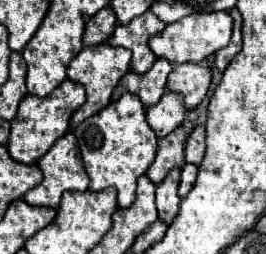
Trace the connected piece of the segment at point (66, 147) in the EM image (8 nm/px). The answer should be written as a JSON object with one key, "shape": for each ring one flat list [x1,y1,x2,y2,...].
{"shape":[[71,131,65,133,63,137,59,137,59,141,55,141,55,145,47,151,47,155,43,155,37,161,37,167,43,173,43,181,41,181,41,185,37,185,35,189,31,189,31,191,27,191,23,195,23,199,29,205,45,205,45,207,53,207,55,209,59,205,61,195,65,191,85,191,87,185,89,185,89,177,85,173,85,167,83,167,81,157,79,157,77,139,75,139,75,135]]}

